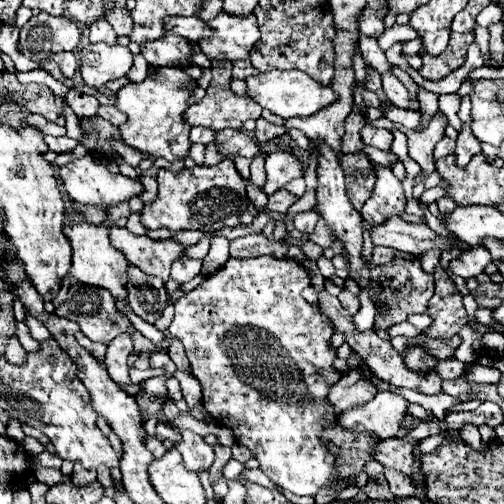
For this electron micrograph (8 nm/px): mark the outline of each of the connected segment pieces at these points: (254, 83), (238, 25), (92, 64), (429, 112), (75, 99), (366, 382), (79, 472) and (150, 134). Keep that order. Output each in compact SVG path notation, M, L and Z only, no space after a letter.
M276 70L266 72L266 74L248 76L246 94L254 102L258 102L262 108L270 110L272 114L276 114L284 120L292 118L292 116L310 116L336 100L336 92L330 86L320 86L312 78L304 76L302 72L276 72Z
M220 12L206 24L214 30L214 34L210 38L200 38L198 44L208 58L230 62L248 58L252 46L260 38L260 30L256 28L256 20L252 20L252 16L230 16Z
M98 42L98 44L86 44L80 50L80 74L88 86L94 86L94 88L104 86L108 80L126 76L130 68L132 68L132 52L126 46L118 46L118 44L110 46L110 44Z
M418 88L418 100L422 104L422 120L420 120L420 128L424 128L432 118L434 114L438 112L438 96L434 92L428 92L424 88Z
M68 90L66 94L66 102L70 104L70 108L74 110L76 116L80 118L92 118L96 116L98 108L100 108L100 102L94 98L94 96L88 96L88 94L80 94L78 90Z
M352 370L346 376L342 376L328 392L328 402L334 408L334 414L346 412L348 408L356 408L360 404L366 404L376 394L376 388L372 386L372 380L366 378L360 370Z
M74 464L74 472L72 472L72 478L70 478L76 486L86 486L86 484L90 484L90 482L94 482L96 480L96 472L92 470L92 472L86 472L84 468L82 468L82 464Z
M158 68L156 74L150 74L142 84L126 84L120 92L118 92L118 110L124 112L128 116L126 124L120 126L120 134L122 134L122 140L144 152L144 154L150 154L152 158L166 158L168 162L174 162L174 160L184 160L190 152L190 126L188 122L182 118L182 112L188 108L188 98L192 94L196 86L196 80L192 80L182 68Z

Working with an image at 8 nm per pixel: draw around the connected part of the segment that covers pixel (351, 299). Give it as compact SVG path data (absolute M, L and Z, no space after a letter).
M342 290L342 292L338 294L338 300L340 300L340 304L342 304L350 314L356 314L356 312L360 310L358 298L356 298L352 292L348 292L348 290Z

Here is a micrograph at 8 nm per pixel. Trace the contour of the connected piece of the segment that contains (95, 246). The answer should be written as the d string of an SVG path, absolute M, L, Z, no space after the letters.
M129 200L116 204L109 209L109 216L104 226L92 226L88 222L72 222L72 224L66 224L64 226L64 236L68 238L70 246L72 246L72 268L70 268L70 274L82 282L82 284L88 284L88 286L100 286L100 288L106 288L112 292L114 298L126 298L128 292L124 292L124 284L128 282L126 278L126 268L128 268L128 260L126 256L116 250L110 240L108 240L108 228L111 222L117 221L122 217L128 217L130 215Z

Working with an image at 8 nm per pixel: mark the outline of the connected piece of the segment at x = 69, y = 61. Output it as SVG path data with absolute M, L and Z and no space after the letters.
M58 52L58 54L54 56L54 60L56 60L56 64L60 66L60 70L62 70L64 76L68 76L68 78L74 76L74 72L76 72L76 68L78 68L78 62L76 62L74 52Z

